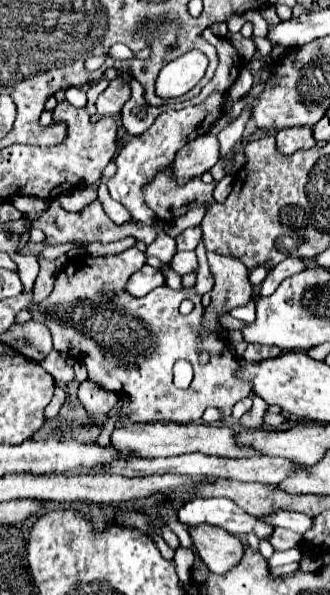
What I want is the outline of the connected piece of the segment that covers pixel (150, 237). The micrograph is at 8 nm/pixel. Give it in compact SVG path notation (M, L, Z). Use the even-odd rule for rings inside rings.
M56 200L50 202L50 208L38 216L34 222L32 222L34 228L42 228L42 232L46 234L46 240L42 244L36 244L36 242L26 242L24 248L20 250L22 256L28 256L28 254L36 254L40 252L40 248L44 246L58 246L58 244L90 244L90 242L114 242L114 240L120 240L120 238L138 238L142 240L144 244L152 244L156 240L156 230L148 224L142 224L142 222L128 222L128 224L122 224L122 226L116 226L108 216L106 212L102 210L102 202L100 200L94 200L90 206L86 206L82 212L76 212L76 214L68 214L66 210L60 208L60 204Z

